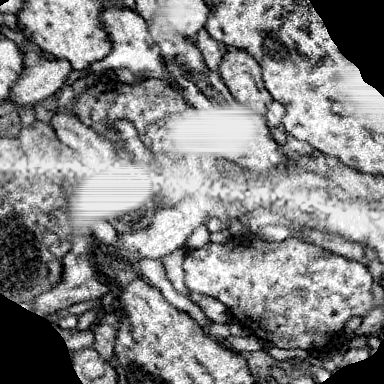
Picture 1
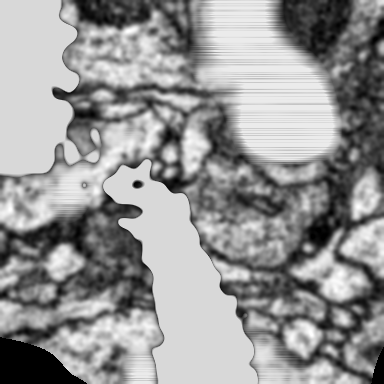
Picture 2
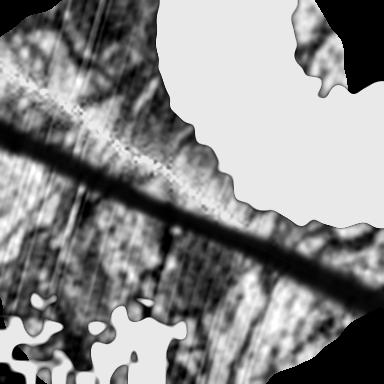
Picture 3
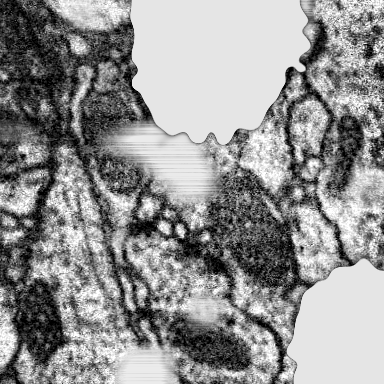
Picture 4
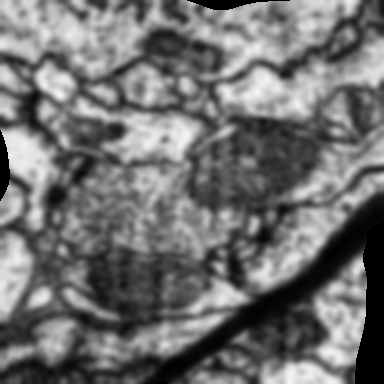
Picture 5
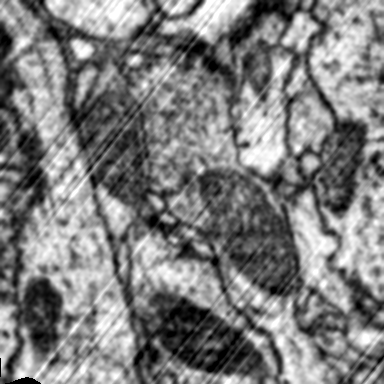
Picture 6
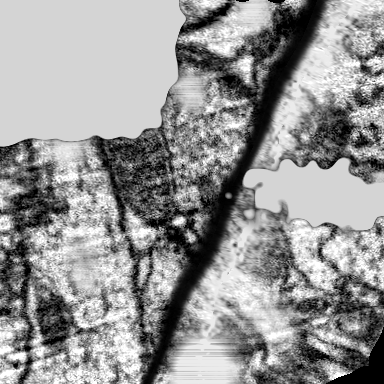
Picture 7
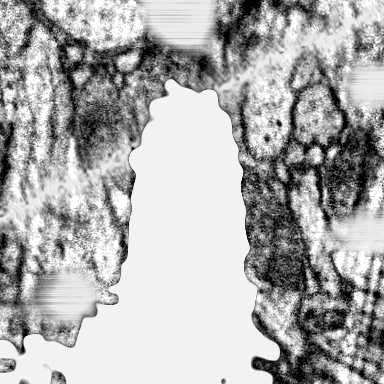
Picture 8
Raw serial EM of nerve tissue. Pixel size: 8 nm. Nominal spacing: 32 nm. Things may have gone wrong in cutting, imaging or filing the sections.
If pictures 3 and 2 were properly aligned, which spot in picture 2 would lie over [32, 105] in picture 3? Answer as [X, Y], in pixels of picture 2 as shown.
[190, 0]

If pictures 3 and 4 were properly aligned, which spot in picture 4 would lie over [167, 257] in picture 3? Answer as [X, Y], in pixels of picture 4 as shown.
[232, 271]

